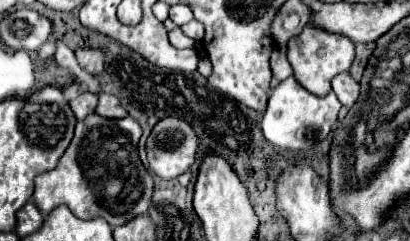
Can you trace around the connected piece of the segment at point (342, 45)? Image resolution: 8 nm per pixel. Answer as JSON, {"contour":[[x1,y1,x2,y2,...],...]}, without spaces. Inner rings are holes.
{"contour":[[305,26,303,32,289,42,289,62,293,66,297,82,315,96,327,96,331,90,331,80,339,72,347,72,355,60,355,44,341,34,321,30,317,26]]}

